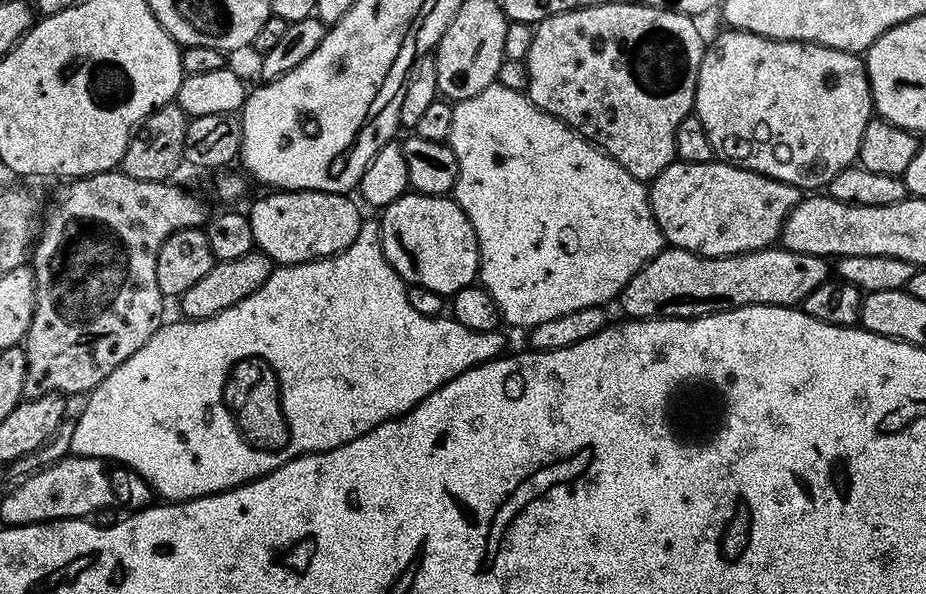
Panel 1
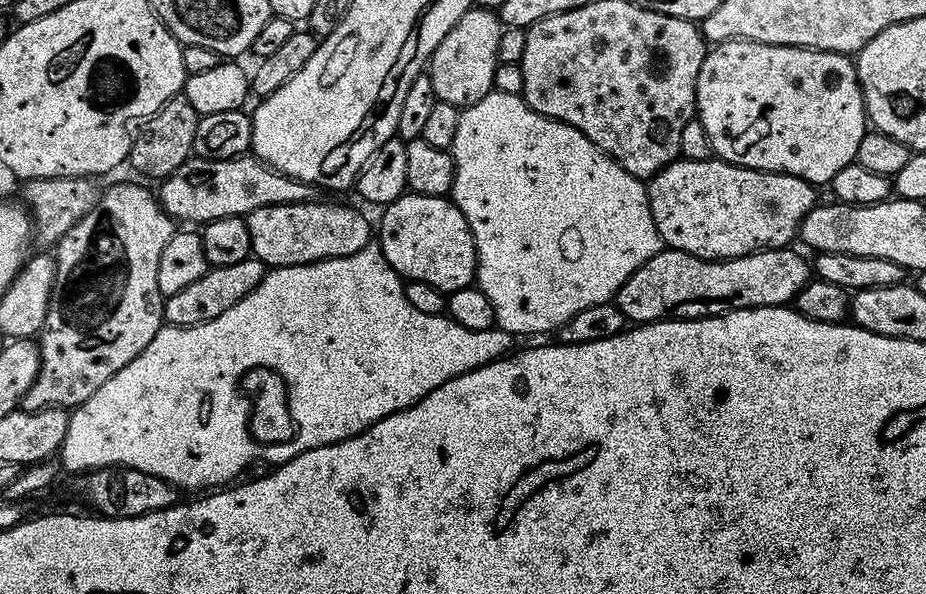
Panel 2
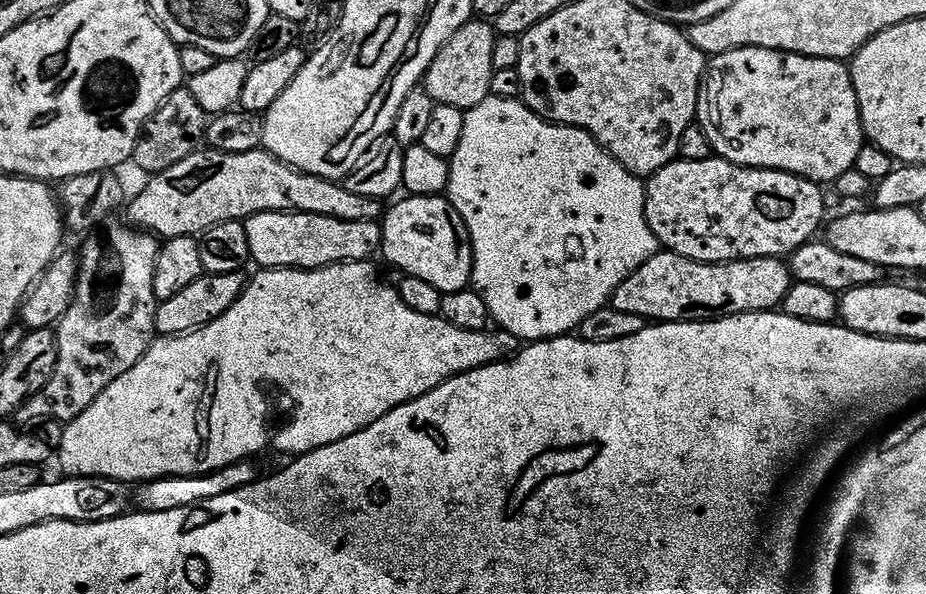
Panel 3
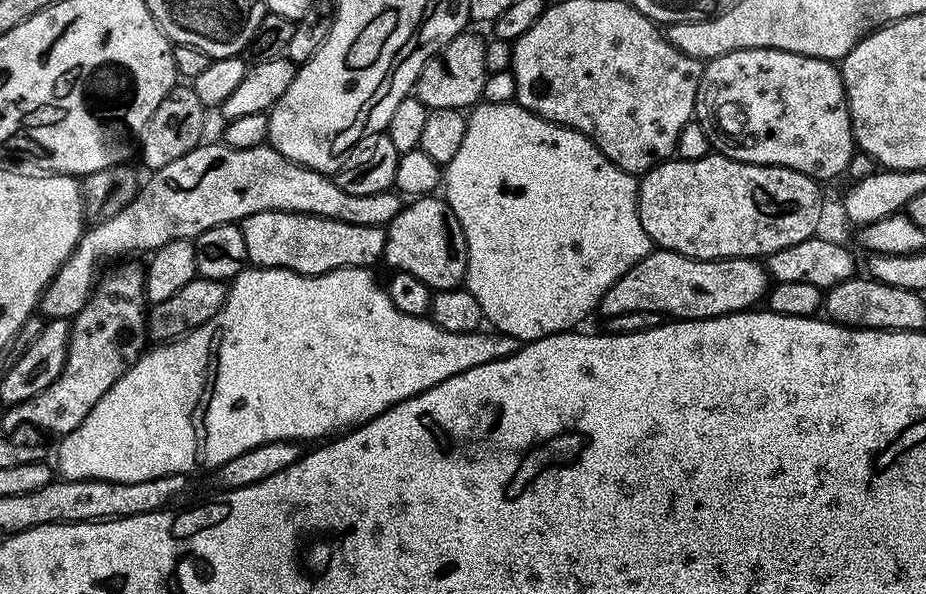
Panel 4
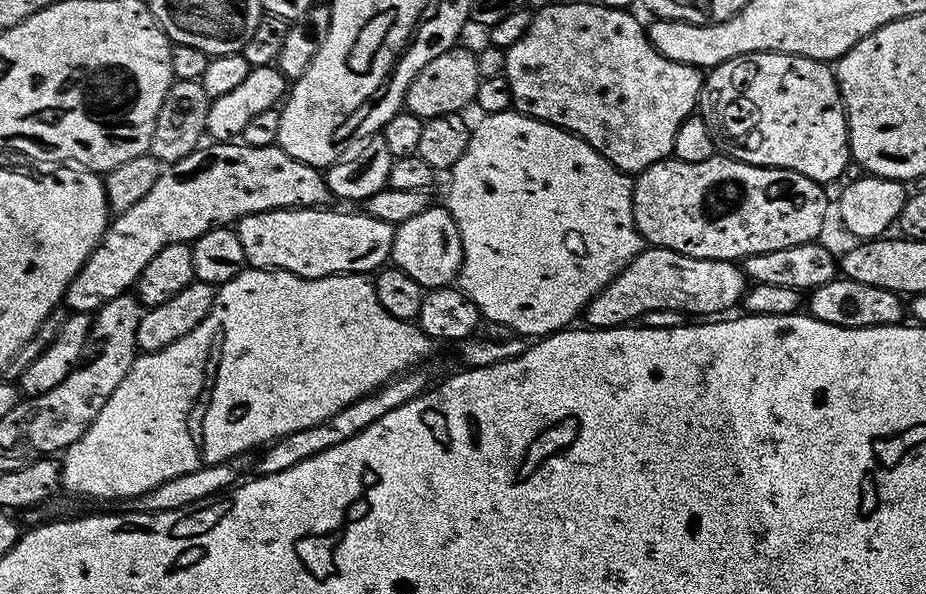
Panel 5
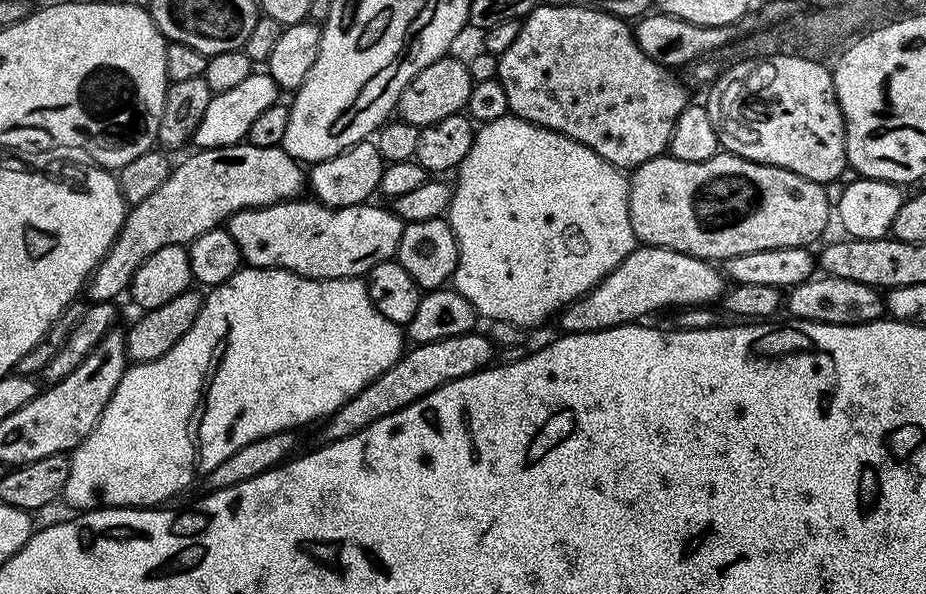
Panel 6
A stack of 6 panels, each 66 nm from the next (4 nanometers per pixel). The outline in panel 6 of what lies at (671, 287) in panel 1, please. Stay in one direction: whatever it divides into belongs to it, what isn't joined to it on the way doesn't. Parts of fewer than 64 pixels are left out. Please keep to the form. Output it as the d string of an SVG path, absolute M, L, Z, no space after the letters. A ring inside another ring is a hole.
M638 246L630 255L622 258L622 262L618 262L616 269L605 280L598 281L585 296L579 296L573 304L569 304L563 312L559 313L559 331L564 334L570 332L601 332L604 328L616 328L620 324L630 324L644 318L640 316L650 315L649 317L651 317L661 310L712 306L724 296L725 292L725 277L715 263L699 260L697 256L682 254L678 250L670 250L669 248Z

